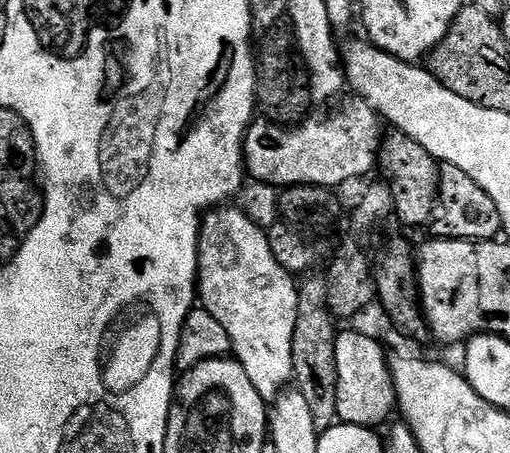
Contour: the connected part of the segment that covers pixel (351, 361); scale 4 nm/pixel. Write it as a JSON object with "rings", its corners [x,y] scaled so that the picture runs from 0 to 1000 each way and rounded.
{"rings":[[[690,728],[667,731],[657,751],[657,905],[675,938],[741,943],[776,894],[776,863],[765,848],[757,770],[741,753]]]}

